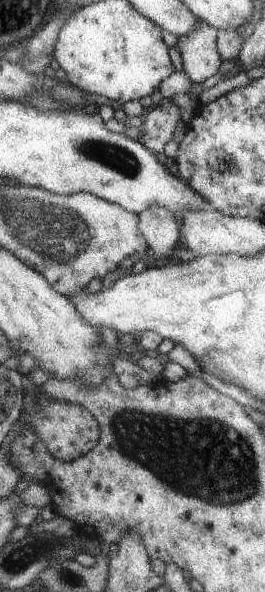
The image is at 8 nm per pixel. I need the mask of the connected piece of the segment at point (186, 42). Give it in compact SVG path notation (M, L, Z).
M199 21L198 28L190 32L190 36L178 36L176 48L182 58L182 68L194 84L216 76L222 68L218 31L208 22Z

